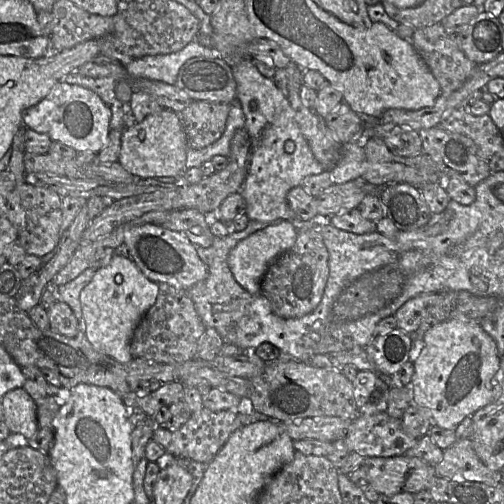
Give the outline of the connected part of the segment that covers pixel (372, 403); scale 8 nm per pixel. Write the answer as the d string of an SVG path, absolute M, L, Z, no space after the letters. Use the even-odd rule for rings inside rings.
M358 371L352 381L353 394L360 415L386 412L391 385L372 371Z

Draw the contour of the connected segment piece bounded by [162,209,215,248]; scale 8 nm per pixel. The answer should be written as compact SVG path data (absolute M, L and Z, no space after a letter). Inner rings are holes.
M195 209L171 211L162 225L185 234L195 246L210 247L215 239L210 231L207 216Z

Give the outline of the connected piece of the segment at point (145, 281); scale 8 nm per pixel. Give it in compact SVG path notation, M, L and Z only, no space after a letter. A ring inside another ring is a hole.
M116 253L107 266L97 269L90 283L80 293L84 333L93 348L118 362L131 361L133 356L130 353L130 341L134 330L154 305L158 292L158 283L147 278L127 254Z

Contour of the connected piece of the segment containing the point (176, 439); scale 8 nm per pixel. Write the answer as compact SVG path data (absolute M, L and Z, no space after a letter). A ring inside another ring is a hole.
M203 407L199 412L192 413L190 420L178 430L173 431L158 425L152 439L175 458L191 459L208 464L222 449L231 434L240 426L238 411L213 412Z

